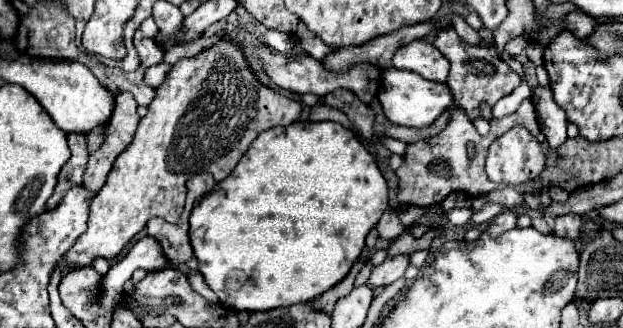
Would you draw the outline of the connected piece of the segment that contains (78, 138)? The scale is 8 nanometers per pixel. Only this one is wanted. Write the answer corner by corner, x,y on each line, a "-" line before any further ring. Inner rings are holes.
69,133
69,149
71,149
71,159
65,163
65,167
61,169
61,173
57,177
57,187
51,195
51,199
47,201
47,209
55,209
71,187
83,183
83,173
85,173
87,159
89,159
89,153
85,147
85,137
79,133

